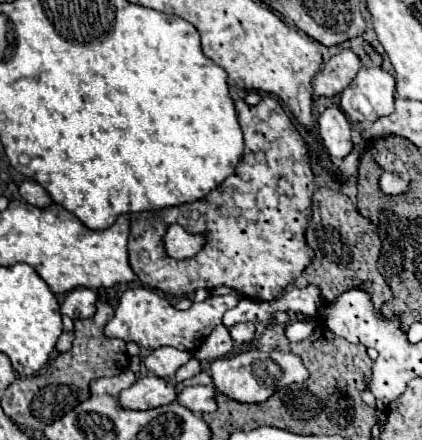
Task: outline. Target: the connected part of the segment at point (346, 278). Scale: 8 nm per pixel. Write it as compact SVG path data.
M319 187L313 195L313 215L309 219L305 237L315 255L293 285L297 289L303 289L307 285L319 287L323 305L335 303L337 297L349 289L361 289L371 295L373 309L379 313L381 305L391 299L391 289L377 271L381 241L375 225L357 211L349 197L345 197L341 191L335 191L335 187Z

